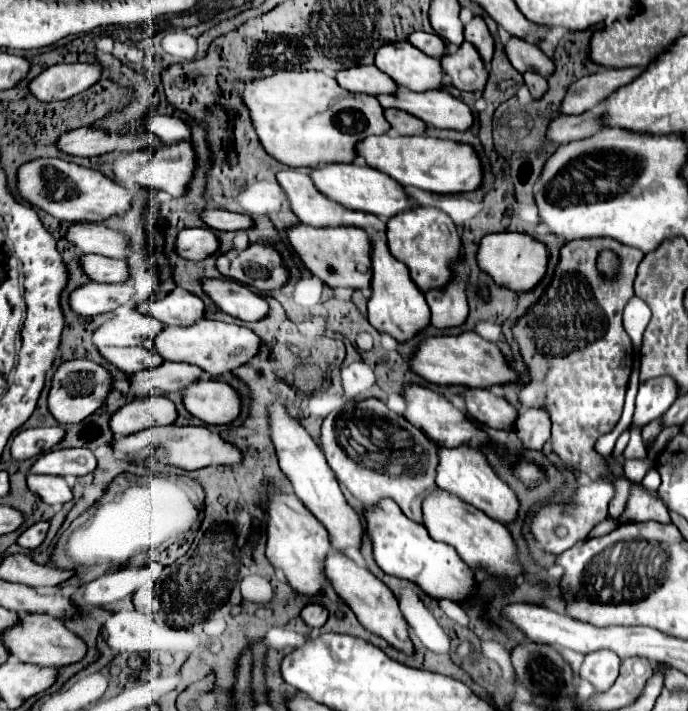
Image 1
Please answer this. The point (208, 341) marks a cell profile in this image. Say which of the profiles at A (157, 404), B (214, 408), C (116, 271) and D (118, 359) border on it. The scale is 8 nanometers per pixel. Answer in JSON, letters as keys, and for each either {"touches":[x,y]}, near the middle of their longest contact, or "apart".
{"A":"apart","B":{"touches":[213,377]},"C":"apart","D":{"touches":[159,353]}}

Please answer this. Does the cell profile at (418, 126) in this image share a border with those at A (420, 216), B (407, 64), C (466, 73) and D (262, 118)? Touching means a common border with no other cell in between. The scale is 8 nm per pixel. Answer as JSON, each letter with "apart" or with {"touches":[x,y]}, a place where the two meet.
{"A":"apart","B":"apart","C":"apart","D":{"touches":[387,120]}}

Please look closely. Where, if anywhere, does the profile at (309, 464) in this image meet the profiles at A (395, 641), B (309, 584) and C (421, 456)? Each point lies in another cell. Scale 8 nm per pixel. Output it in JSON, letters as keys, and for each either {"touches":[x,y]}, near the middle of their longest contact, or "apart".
{"A":{"touches":[338,551]},"B":{"touches":[315,517]},"C":{"touches":[331,468]}}

